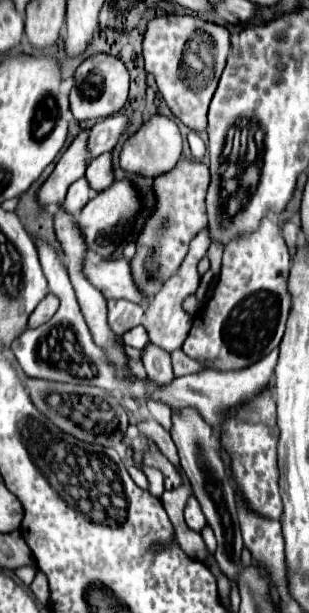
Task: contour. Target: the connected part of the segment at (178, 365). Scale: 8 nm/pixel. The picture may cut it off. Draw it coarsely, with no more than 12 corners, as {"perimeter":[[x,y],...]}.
{"perimeter":[[181,349],[173,351],[173,373],[183,377],[205,371],[201,361],[193,361]]}

